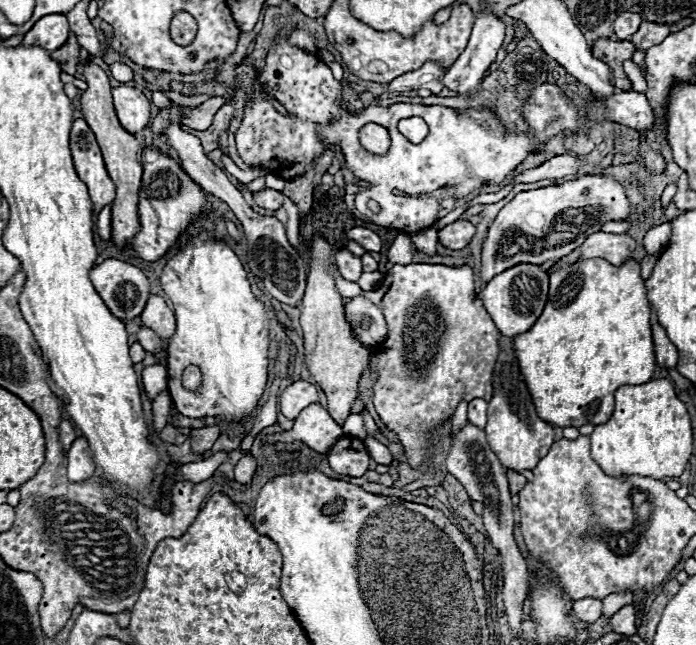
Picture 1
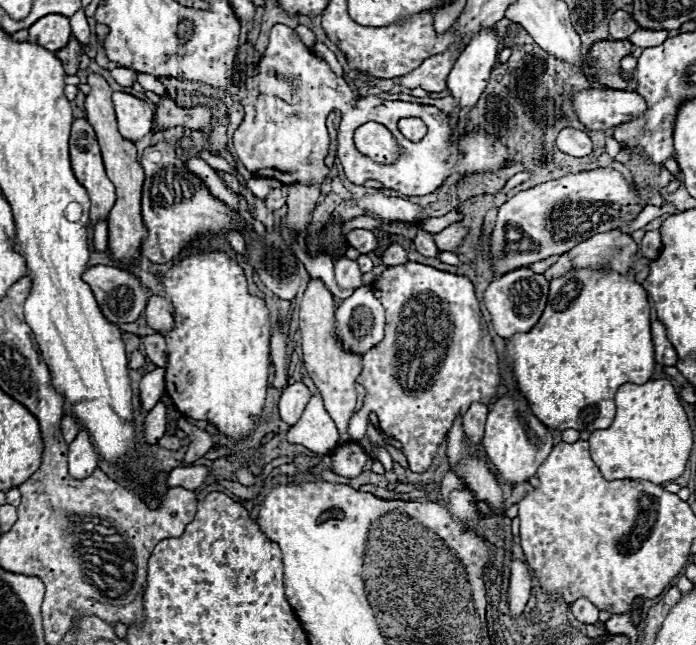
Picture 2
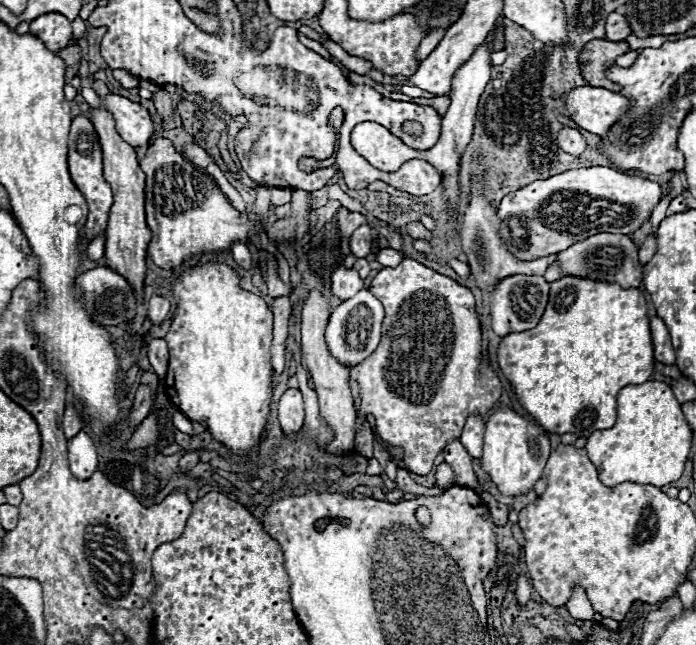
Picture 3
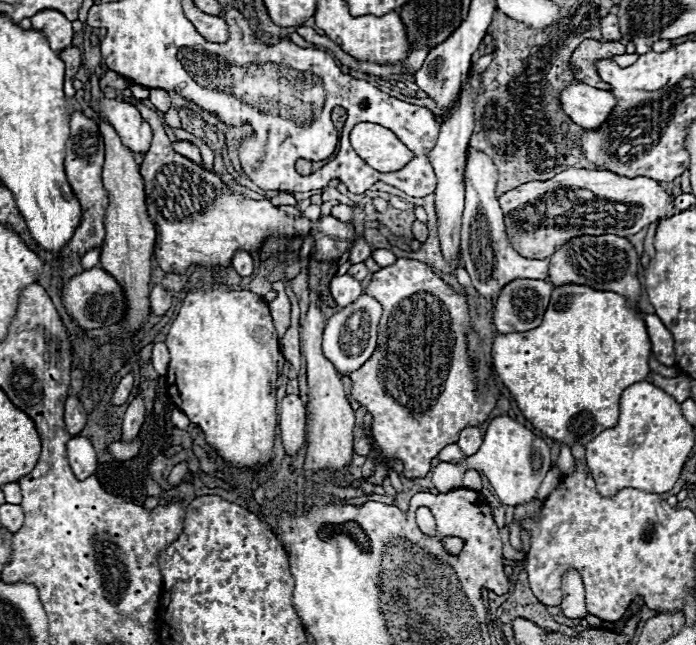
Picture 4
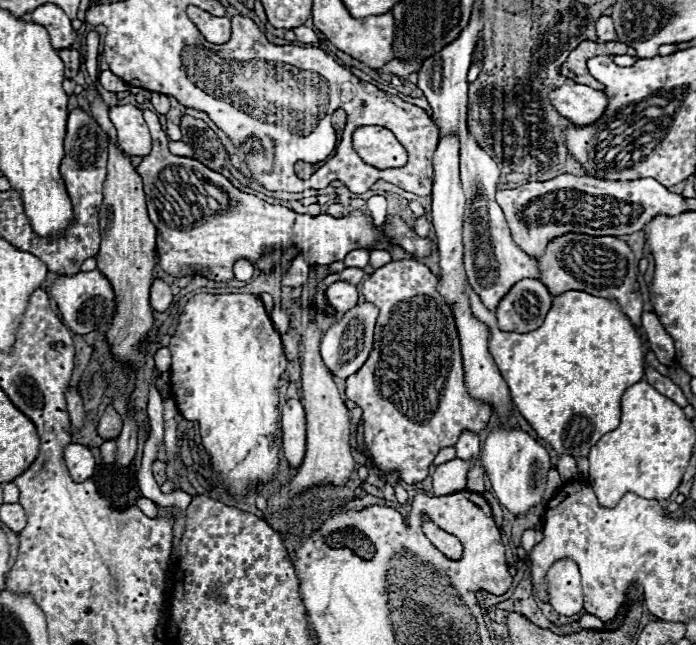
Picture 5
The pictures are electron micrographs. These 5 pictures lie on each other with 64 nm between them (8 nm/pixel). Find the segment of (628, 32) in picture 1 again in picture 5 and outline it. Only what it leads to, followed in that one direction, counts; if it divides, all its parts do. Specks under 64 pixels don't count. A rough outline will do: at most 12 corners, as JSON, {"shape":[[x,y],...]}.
{"shape":[[600,16],[596,34],[600,42],[614,42],[616,34],[610,16]]}

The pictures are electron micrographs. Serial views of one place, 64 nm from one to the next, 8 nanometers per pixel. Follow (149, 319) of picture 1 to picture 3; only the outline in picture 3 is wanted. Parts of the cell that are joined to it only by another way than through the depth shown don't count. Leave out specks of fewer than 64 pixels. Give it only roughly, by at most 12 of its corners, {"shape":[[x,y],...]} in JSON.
{"shape":[[152,294],[148,302],[148,318],[162,324],[170,312],[170,300]]}

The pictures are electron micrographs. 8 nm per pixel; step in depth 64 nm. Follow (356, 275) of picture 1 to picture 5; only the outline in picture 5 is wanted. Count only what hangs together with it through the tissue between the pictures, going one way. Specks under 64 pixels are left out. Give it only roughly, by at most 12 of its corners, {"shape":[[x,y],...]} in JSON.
{"shape":[[334,282],[326,300],[338,314],[358,304],[358,288]]}

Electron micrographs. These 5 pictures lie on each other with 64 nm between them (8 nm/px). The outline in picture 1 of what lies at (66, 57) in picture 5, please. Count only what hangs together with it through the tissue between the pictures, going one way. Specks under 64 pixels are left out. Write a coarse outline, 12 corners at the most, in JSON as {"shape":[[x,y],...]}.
{"shape":[[70,34],[62,48],[50,56],[62,64],[66,74],[76,74],[80,44]]}

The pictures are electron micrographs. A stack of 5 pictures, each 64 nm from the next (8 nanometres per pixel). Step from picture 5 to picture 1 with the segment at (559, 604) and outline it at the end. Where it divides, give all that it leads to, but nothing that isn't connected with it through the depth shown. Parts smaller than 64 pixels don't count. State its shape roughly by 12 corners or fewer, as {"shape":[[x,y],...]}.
{"shape":[[574,602],[580,622],[592,624],[602,616],[602,602]]}

